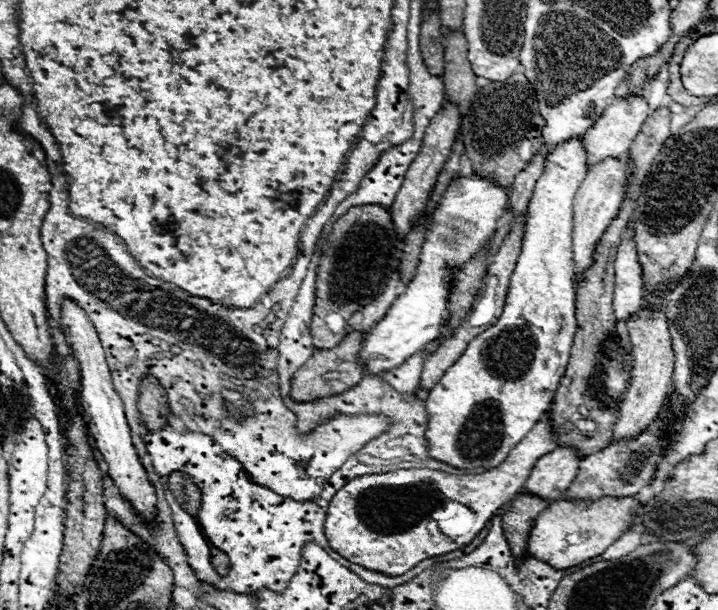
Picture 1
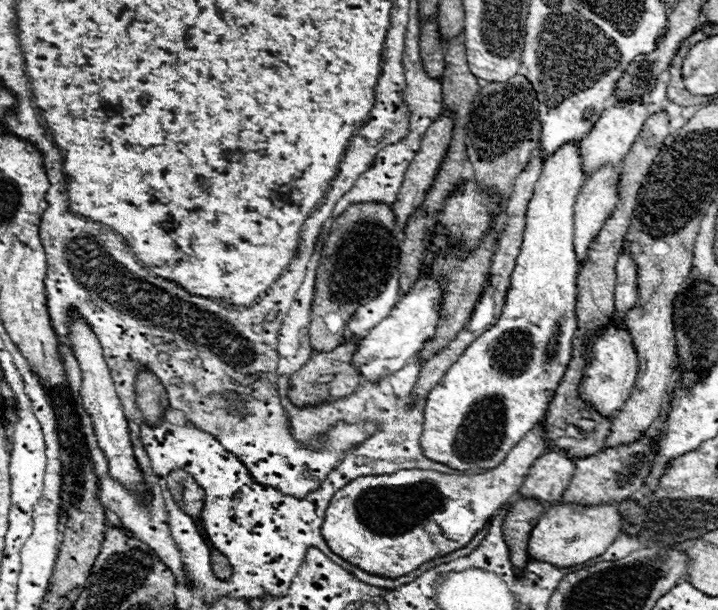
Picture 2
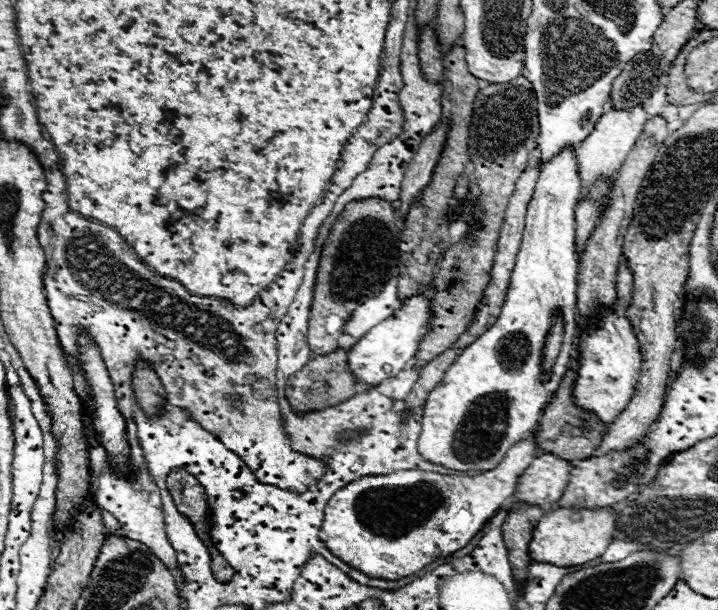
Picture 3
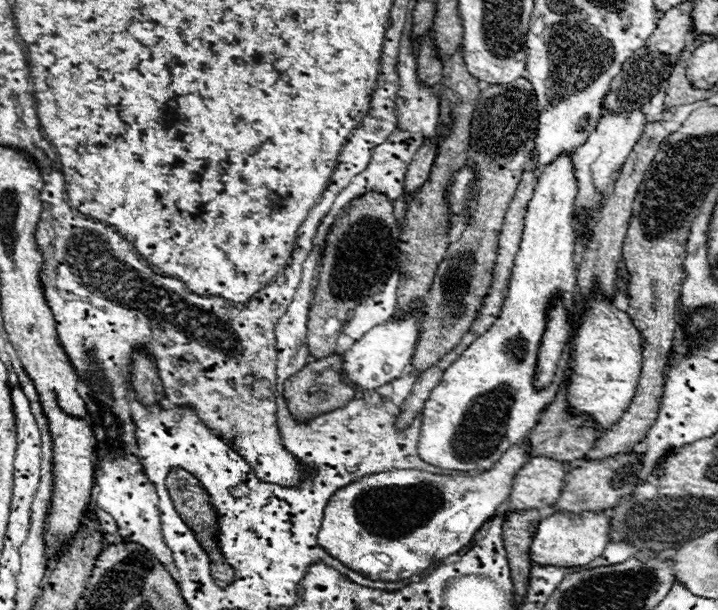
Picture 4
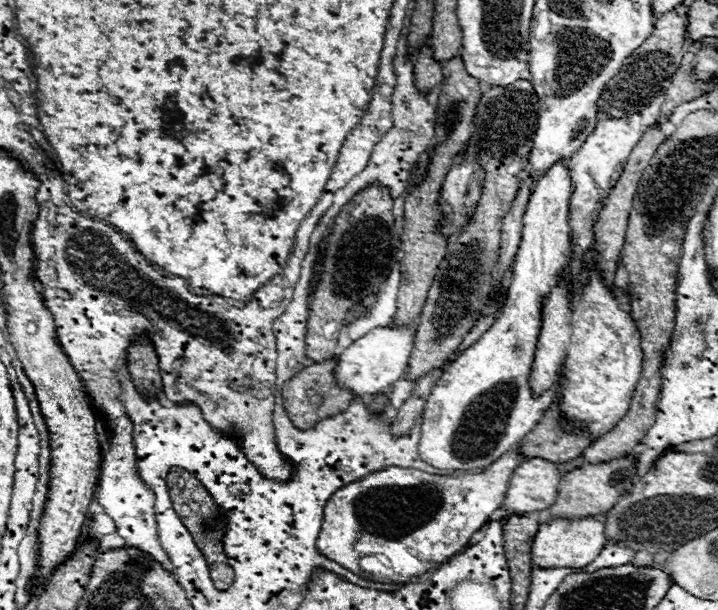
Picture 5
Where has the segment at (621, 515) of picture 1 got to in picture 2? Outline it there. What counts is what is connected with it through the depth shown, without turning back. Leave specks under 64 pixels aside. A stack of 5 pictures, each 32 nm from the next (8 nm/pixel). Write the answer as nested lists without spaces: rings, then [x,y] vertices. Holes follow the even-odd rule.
[[[556,504],[550,506],[538,524],[534,526],[528,542],[528,556],[538,562],[548,562],[558,568],[570,568],[584,564],[600,554],[616,540],[624,522],[622,512],[616,504],[602,504],[602,506],[566,506]]]

